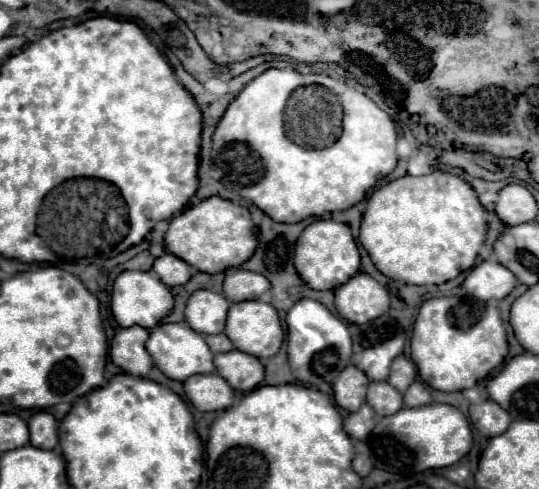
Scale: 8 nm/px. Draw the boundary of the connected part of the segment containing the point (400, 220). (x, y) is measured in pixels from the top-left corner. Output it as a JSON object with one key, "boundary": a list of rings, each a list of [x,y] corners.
{"boundary":[[[432,171],[424,177],[404,175],[376,189],[368,199],[368,209],[360,225],[360,243],[368,251],[374,265],[390,279],[412,285],[440,285],[454,279],[460,271],[476,263],[478,249],[486,237],[486,209],[480,205],[474,189],[458,175]]]}

